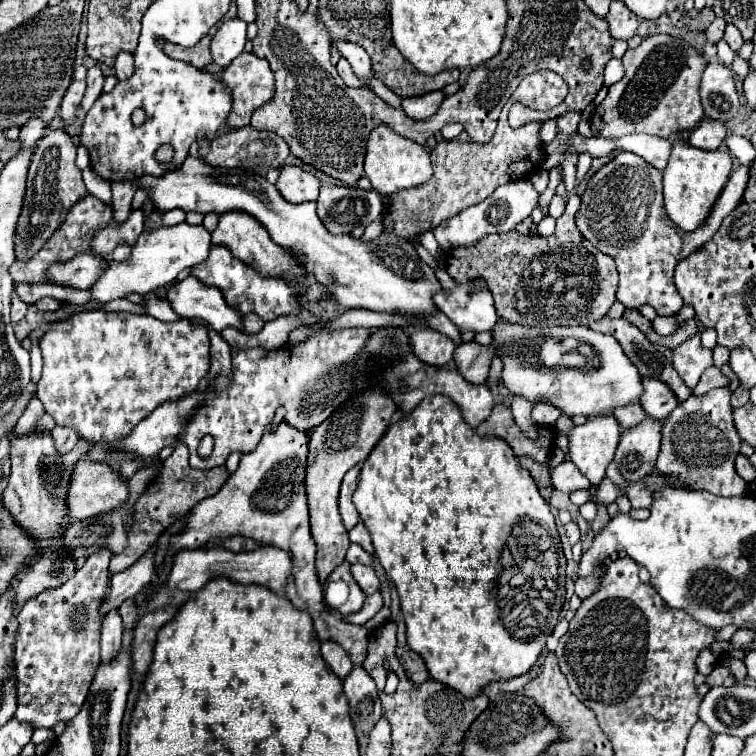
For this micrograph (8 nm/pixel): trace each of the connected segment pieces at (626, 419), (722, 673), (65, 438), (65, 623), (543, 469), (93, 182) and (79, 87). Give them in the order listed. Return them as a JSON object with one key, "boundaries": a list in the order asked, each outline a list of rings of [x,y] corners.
{"boundaries":[[[[630,403],[628,407],[618,409],[614,417],[616,417],[616,421],[622,425],[622,429],[628,429],[628,427],[638,425],[638,423],[646,417],[646,413],[644,413],[644,409],[642,409],[638,403]]],[[[718,663],[714,667],[714,671],[706,677],[706,685],[708,687],[716,687],[716,685],[734,685],[736,679],[734,675],[730,673],[730,669],[724,665],[724,663]]],[[[54,427],[52,437],[54,437],[54,443],[56,443],[56,449],[60,453],[64,453],[64,451],[70,451],[78,443],[80,433],[72,431],[72,427]]],[[[106,547],[98,549],[88,557],[84,567],[80,567],[68,583],[64,583],[58,589],[44,591],[36,599],[30,599],[20,615],[18,615],[18,635],[16,635],[16,673],[18,673],[18,709],[14,717],[20,722],[30,723],[35,729],[50,728],[58,721],[70,721],[78,715],[86,695],[88,687],[94,679],[96,667],[100,663],[100,627],[102,627],[102,617],[98,613],[98,607],[108,593],[108,581],[110,581],[110,563],[112,551]]],[[[518,457],[518,461],[520,461],[520,463],[530,471],[530,475],[534,477],[534,481],[536,481],[536,485],[538,485],[538,489],[540,489],[540,495],[542,495],[544,499],[548,499],[550,493],[552,493],[552,483],[550,483],[548,467],[546,467],[546,465],[540,465],[540,463],[536,463],[534,459],[528,459],[528,457]]],[[[86,167],[82,171],[82,179],[86,183],[86,189],[90,195],[102,199],[104,203],[112,205],[112,193],[110,193],[110,183],[106,179],[100,179],[100,175],[96,175],[90,167]]],[[[72,81],[60,105],[60,117],[66,127],[76,119],[76,111],[80,107],[82,95],[84,95],[84,81]]]]}

